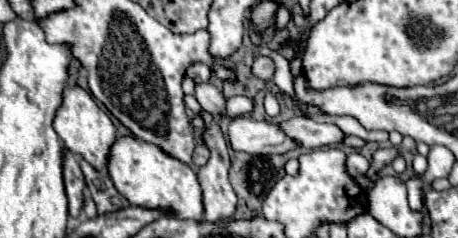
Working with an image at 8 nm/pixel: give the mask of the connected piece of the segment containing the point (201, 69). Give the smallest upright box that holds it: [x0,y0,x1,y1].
[186,62,212,82]

